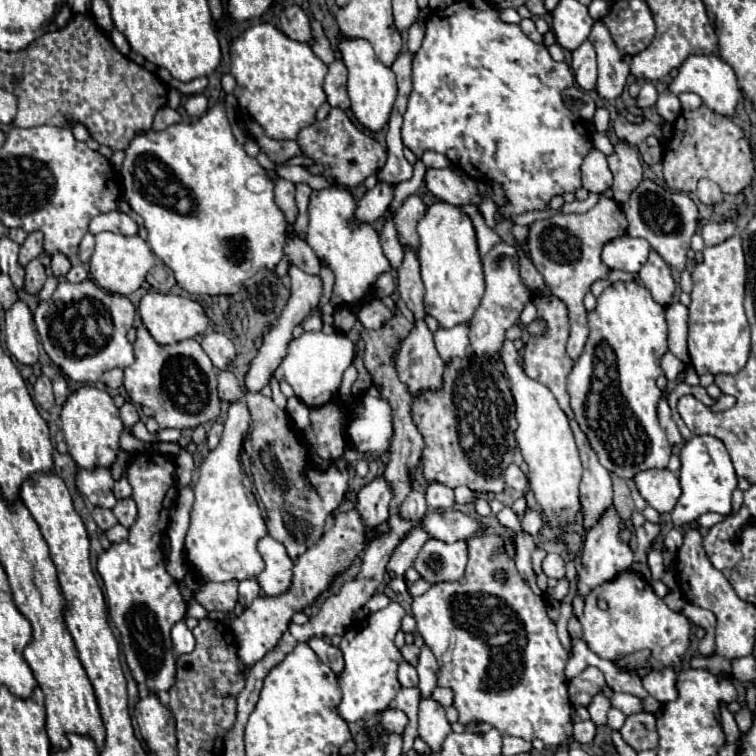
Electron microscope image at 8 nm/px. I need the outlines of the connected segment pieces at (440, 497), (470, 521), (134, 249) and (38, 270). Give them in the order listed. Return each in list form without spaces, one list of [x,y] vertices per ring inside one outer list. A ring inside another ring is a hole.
[[[430,482],[426,488],[426,502],[432,510],[438,508],[452,508],[454,506],[454,492],[438,482]]]
[[[446,510],[446,512],[428,512],[422,520],[422,528],[442,542],[456,542],[456,540],[470,540],[478,534],[484,524],[470,514],[460,510]]]
[[[100,232],[96,236],[94,258],[90,258],[90,278],[108,292],[128,296],[142,286],[142,282],[144,282],[148,270],[154,266],[154,262],[156,260],[154,260],[150,246],[140,236],[120,236],[120,234],[112,234],[112,232]]]
[[[36,258],[26,266],[26,290],[30,294],[38,294],[40,288],[44,286],[44,280],[46,280],[46,268]]]

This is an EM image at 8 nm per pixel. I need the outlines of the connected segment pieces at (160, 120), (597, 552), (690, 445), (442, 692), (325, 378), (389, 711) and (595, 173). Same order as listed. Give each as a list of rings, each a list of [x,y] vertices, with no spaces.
[[[164,106],[156,118],[154,118],[154,130],[166,130],[168,126],[180,122],[180,114],[176,110],[172,110],[170,106]]]
[[[614,508],[606,510],[604,516],[598,520],[598,524],[586,532],[584,550],[582,550],[582,572],[578,574],[576,594],[572,598],[572,608],[574,608],[576,618],[582,616],[586,598],[596,586],[612,580],[620,570],[626,570],[626,568],[632,566],[632,550],[630,550],[628,542],[630,542],[630,532],[620,524]]]
[[[710,434],[692,436],[680,452],[680,462],[682,462],[682,468],[680,468],[682,496],[678,498],[678,502],[672,510],[672,522],[676,526],[692,524],[706,512],[718,512],[718,514],[728,516],[732,510],[732,506],[730,506],[732,492],[734,492],[738,480],[736,480],[728,450],[722,444],[722,440],[718,440],[716,436],[710,436]]]
[[[436,686],[436,690],[432,692],[434,700],[438,700],[442,706],[452,706],[452,700],[454,700],[454,692],[450,688],[442,688],[442,686]]]
[[[304,332],[300,338],[290,340],[288,354],[276,368],[274,376],[278,380],[284,378],[294,388],[294,394],[302,398],[302,402],[308,408],[322,406],[334,400],[338,394],[338,388],[342,384],[342,374],[353,361],[350,360],[350,348],[352,348],[352,342],[346,334],[334,332],[326,336],[324,332]]]
[[[386,708],[380,714],[380,730],[384,734],[404,734],[404,728],[408,724],[408,716],[396,708]]]
[[[592,148],[582,162],[582,188],[588,192],[604,192],[612,186],[612,172],[606,164],[606,156]]]

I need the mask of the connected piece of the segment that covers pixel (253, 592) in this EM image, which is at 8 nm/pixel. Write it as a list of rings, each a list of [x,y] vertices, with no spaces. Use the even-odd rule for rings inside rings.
[[[254,578],[242,580],[238,592],[240,592],[240,604],[246,608],[246,606],[260,594],[260,584],[258,584]]]

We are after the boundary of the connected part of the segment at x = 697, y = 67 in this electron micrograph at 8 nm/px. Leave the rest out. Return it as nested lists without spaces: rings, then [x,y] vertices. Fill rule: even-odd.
[[[710,54],[710,56],[688,56],[680,68],[680,74],[672,80],[670,84],[670,90],[674,94],[680,94],[680,92],[694,92],[702,98],[702,102],[714,110],[716,114],[720,116],[726,116],[726,118],[732,118],[736,114],[736,106],[738,106],[738,100],[742,96],[742,90],[738,86],[738,80],[736,80],[736,74],[734,70],[730,68],[730,64],[726,64],[722,58]]]

